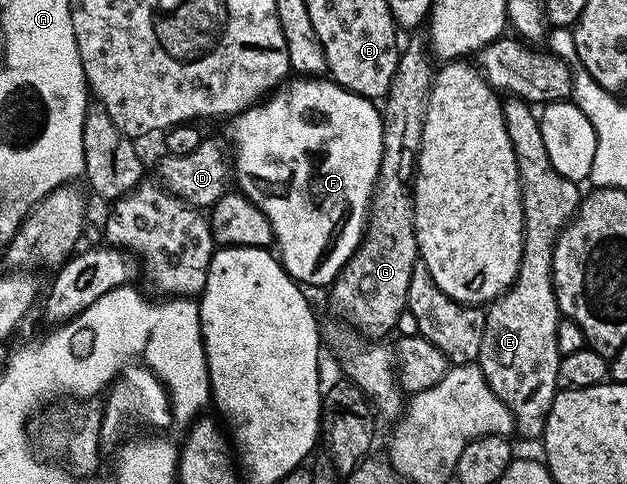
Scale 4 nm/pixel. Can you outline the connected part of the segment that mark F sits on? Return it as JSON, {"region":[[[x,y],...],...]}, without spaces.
{"region":[[[292,77],[259,105],[240,112],[231,123],[236,146],[234,183],[240,186],[239,194],[266,213],[274,229],[275,250],[288,275],[305,288],[327,288],[364,237],[384,148],[381,108],[327,78]]]}

